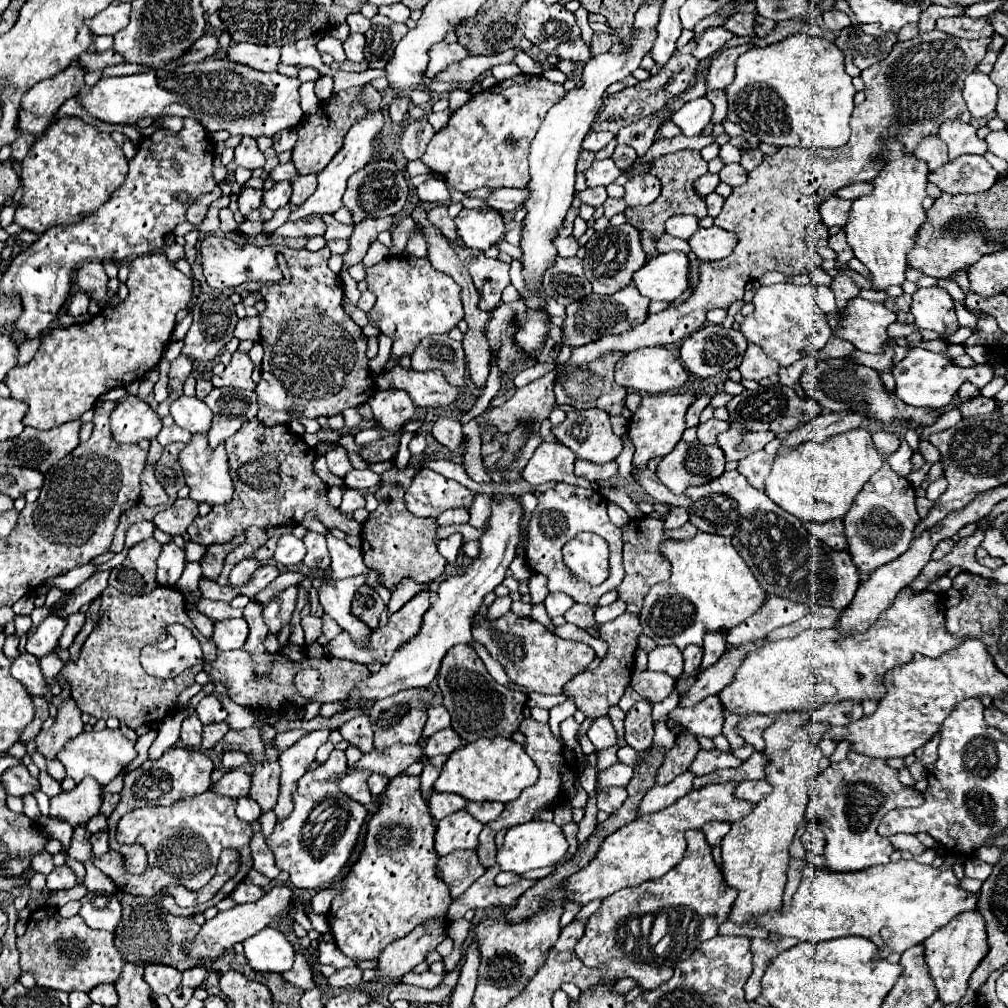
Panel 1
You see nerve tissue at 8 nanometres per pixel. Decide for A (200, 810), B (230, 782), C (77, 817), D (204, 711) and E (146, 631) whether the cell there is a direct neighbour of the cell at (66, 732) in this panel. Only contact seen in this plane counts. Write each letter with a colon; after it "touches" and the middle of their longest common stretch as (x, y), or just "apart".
A: apart
B: apart
C: apart
D: apart
E: touches (76, 704)

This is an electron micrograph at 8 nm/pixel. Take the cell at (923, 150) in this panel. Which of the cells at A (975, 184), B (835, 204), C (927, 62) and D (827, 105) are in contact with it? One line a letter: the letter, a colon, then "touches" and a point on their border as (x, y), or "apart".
A: touches (940, 166)
B: apart
C: touches (922, 140)
D: apart

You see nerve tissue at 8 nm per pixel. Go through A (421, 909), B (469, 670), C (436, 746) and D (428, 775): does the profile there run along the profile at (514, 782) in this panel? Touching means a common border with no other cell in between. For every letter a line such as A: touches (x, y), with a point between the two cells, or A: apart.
A: touches (452, 793)
B: touches (487, 737)
C: touches (456, 749)
D: touches (435, 779)

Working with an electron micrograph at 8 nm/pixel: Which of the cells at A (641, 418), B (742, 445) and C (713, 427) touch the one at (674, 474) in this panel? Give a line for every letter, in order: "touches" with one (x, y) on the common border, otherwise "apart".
A: touches (672, 449)
B: touches (722, 451)
C: touches (705, 443)

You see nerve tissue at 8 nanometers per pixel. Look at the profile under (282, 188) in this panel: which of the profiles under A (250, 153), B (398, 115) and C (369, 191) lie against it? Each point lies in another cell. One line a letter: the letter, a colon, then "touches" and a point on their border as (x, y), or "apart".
A: apart
B: apart
C: apart

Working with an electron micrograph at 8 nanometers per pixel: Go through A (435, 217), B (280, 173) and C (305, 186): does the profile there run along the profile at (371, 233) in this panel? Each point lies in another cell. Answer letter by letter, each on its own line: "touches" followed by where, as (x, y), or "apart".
A: apart
B: apart
C: apart

